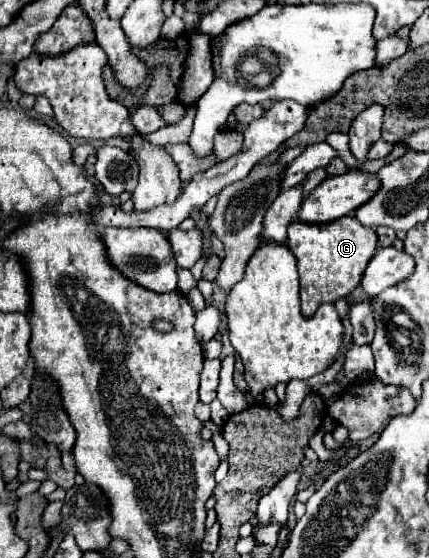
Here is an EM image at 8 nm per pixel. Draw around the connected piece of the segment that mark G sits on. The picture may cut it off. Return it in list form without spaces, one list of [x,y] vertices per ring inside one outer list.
[[[344,216],[328,224],[292,222],[288,226],[288,248],[298,262],[302,316],[312,318],[322,304],[346,298],[360,284],[366,264],[378,250],[378,236],[362,226],[356,216]]]

